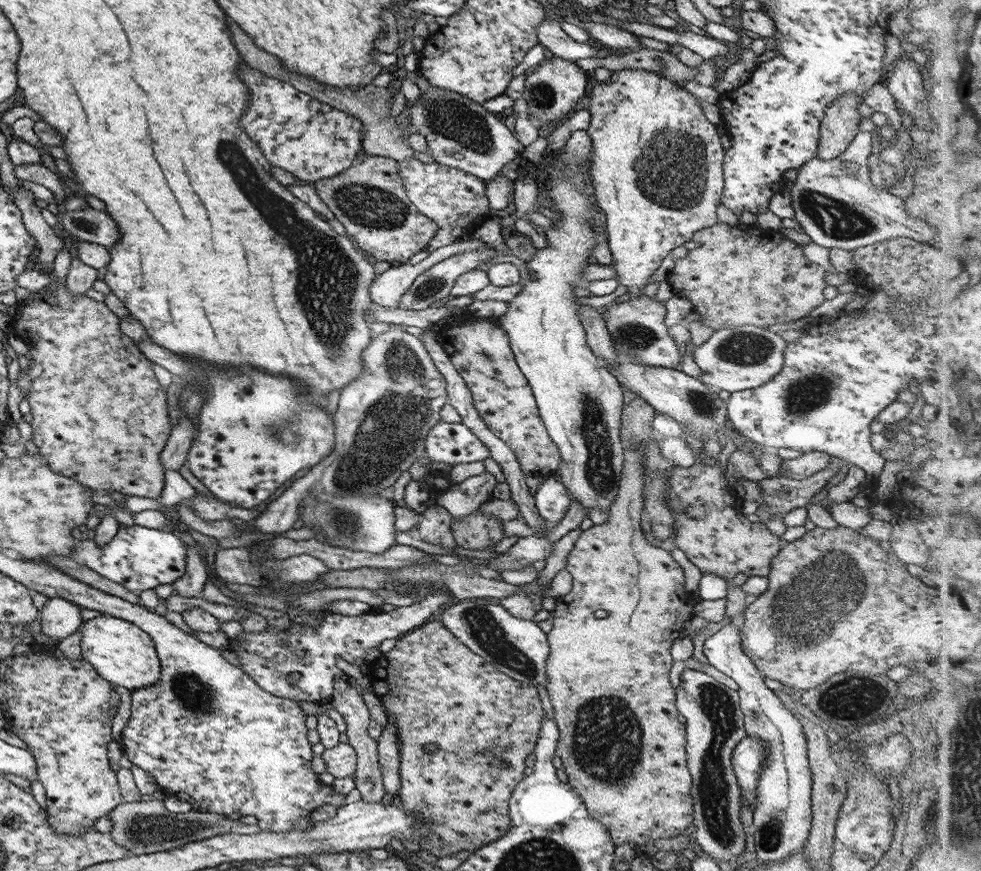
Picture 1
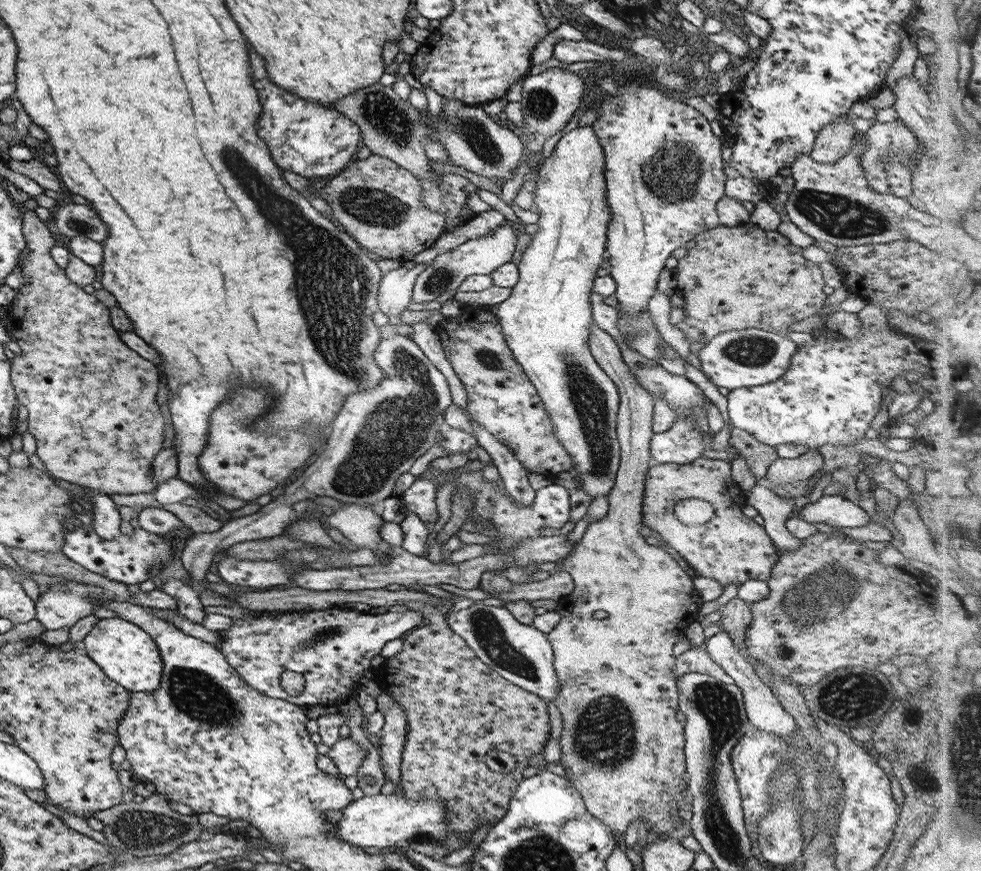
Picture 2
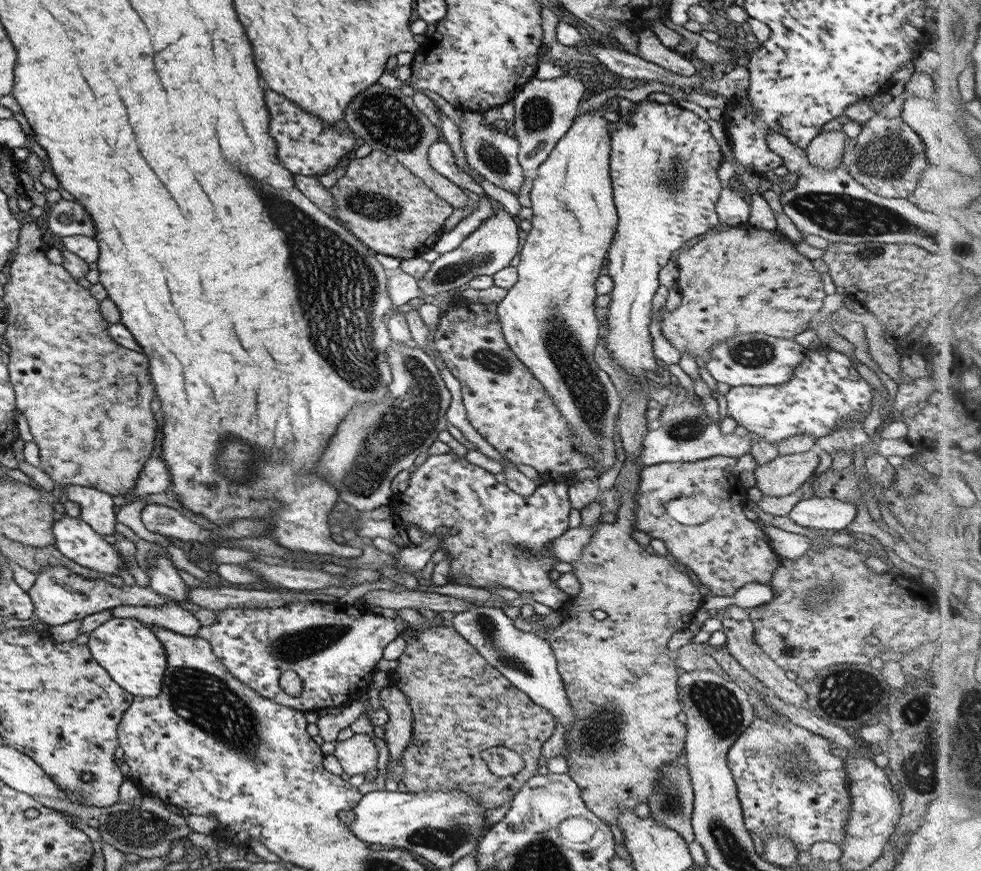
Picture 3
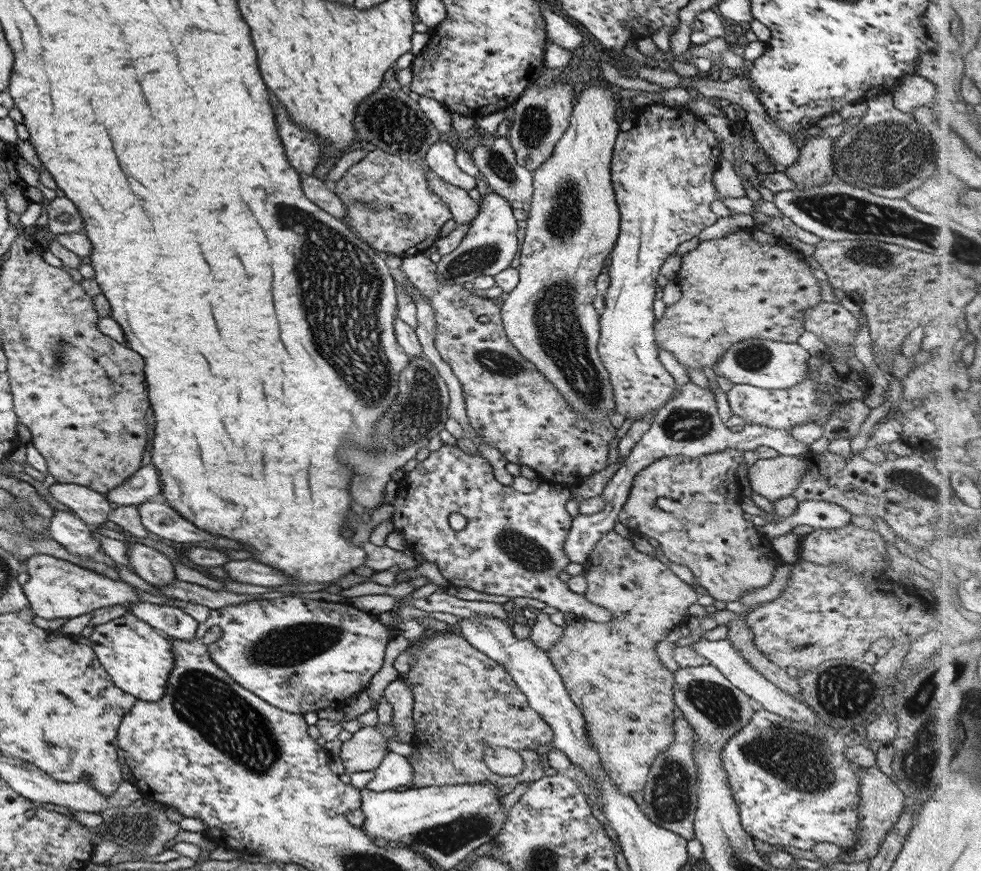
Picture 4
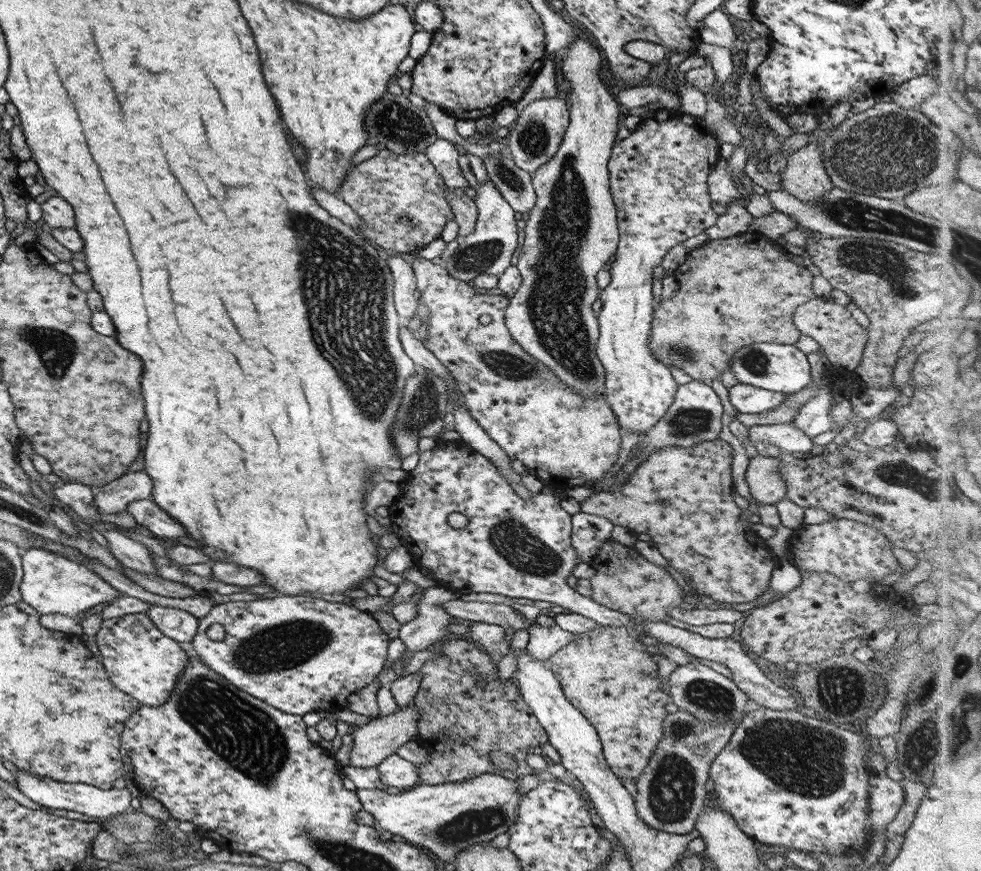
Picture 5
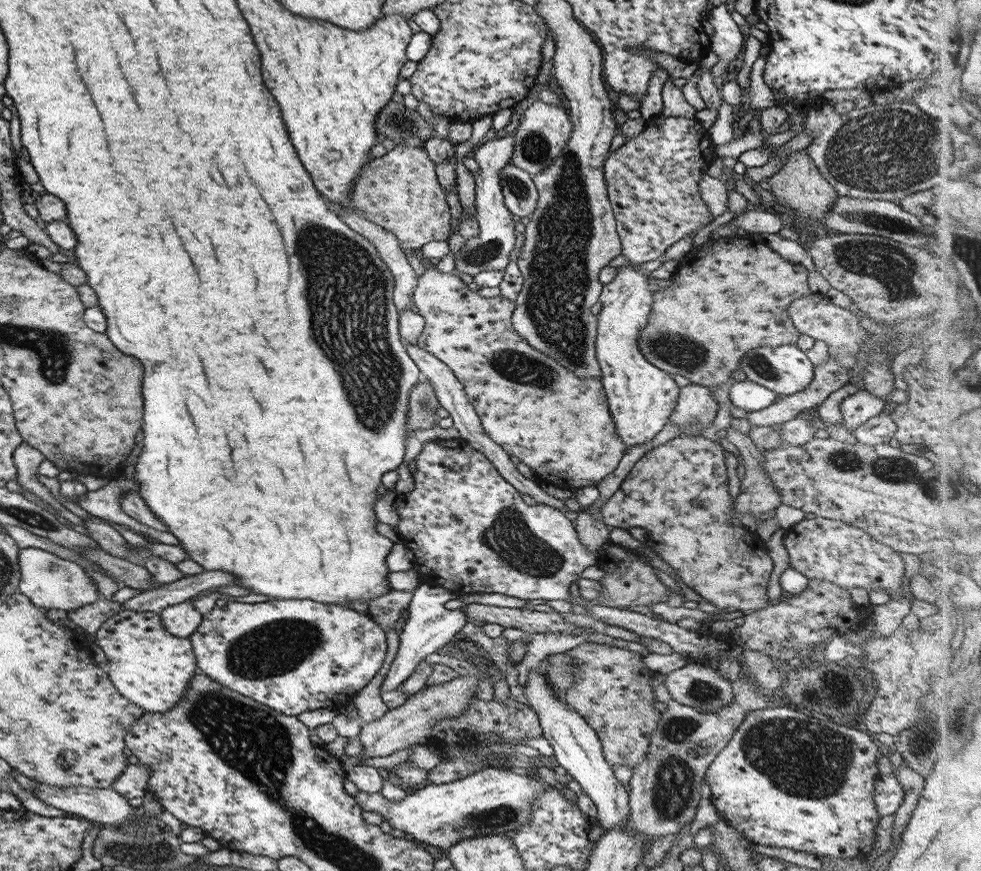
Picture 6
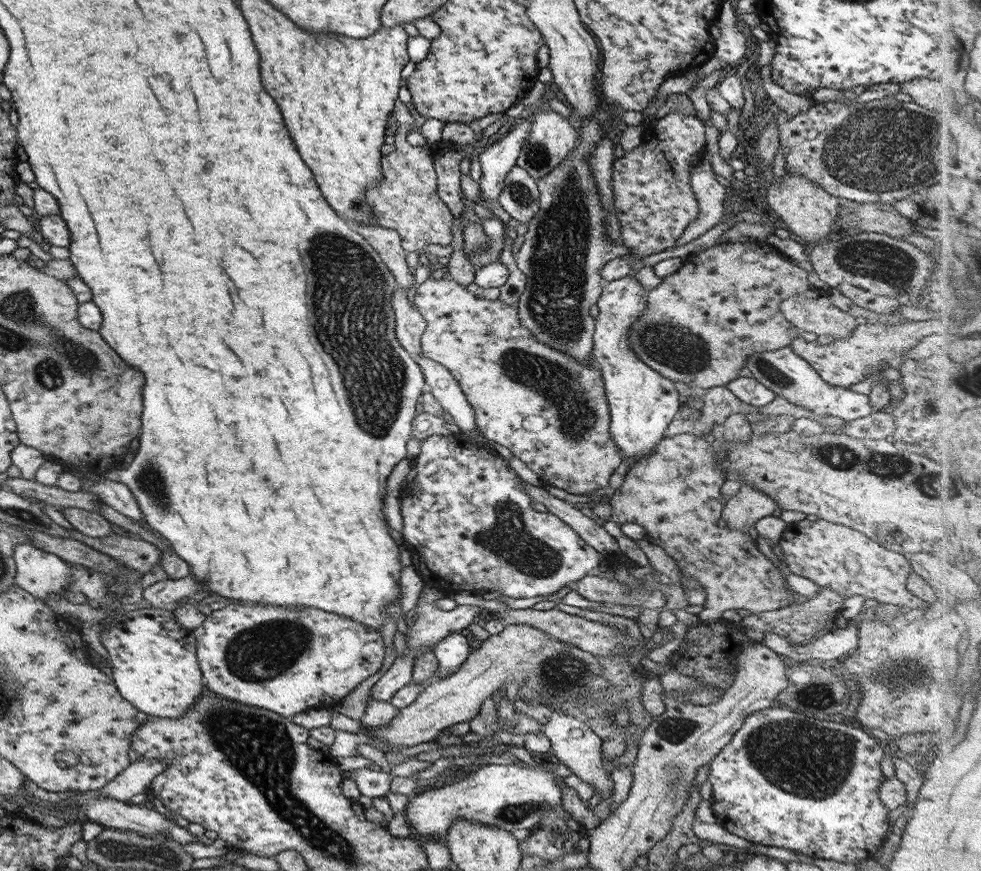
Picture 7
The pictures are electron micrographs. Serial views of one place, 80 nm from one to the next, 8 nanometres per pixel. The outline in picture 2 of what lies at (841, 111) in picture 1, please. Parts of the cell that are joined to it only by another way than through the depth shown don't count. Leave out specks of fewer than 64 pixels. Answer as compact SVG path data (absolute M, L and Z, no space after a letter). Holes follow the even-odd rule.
M849 112L834 118L816 134L809 158L818 164L834 164L849 152L853 142L857 139L855 129L845 119Z

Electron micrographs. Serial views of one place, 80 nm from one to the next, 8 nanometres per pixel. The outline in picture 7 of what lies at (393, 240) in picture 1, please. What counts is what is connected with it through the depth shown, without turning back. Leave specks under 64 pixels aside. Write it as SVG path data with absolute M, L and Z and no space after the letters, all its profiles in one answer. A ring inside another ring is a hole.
M395 100L392 118L398 129L394 132L394 150L379 159L381 181L375 187L366 188L363 200L371 208L376 224L397 231L401 248L406 252L418 252L427 244L447 246L452 239L452 215L436 193L436 175L432 166L431 150L426 146L415 148L406 141L408 130L415 120L400 100Z

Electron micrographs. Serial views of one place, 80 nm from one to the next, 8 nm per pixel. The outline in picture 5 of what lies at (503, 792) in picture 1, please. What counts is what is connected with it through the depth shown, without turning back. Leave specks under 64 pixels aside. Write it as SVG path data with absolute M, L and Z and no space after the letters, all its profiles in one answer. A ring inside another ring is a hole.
M466 637L462 640L443 640L439 646L435 660L423 663L417 670L421 675L417 693L413 698L416 709L420 714L418 718L418 734L416 741L426 749L429 754L429 762L415 765L418 771L418 784L440 785L450 782L466 781L468 778L483 773L503 776L503 770L492 770L491 764L487 764L487 754L494 749L513 754L519 766L511 772L509 780L515 781L525 775L539 775L535 770L525 764L525 757L530 748L540 746L547 741L546 732L539 726L533 711L525 705L521 694L510 681L503 683L497 680L496 660L481 651Z

